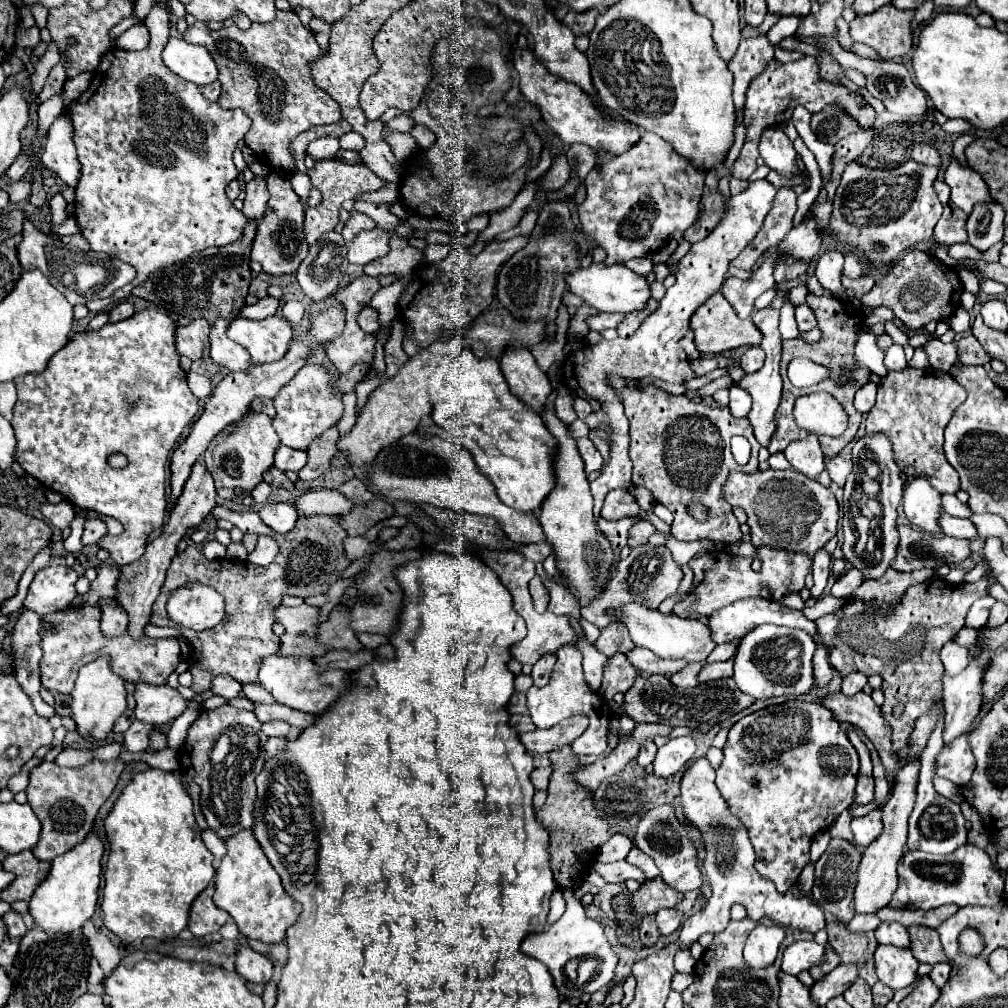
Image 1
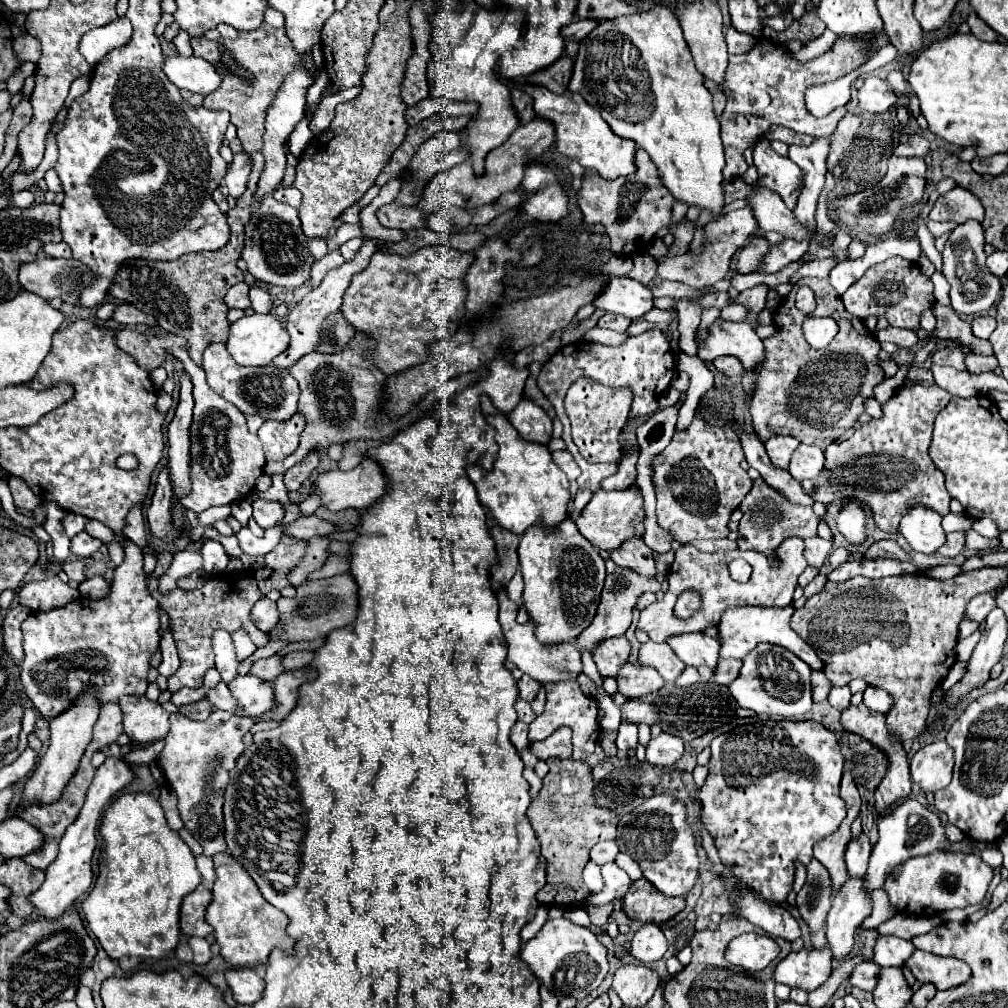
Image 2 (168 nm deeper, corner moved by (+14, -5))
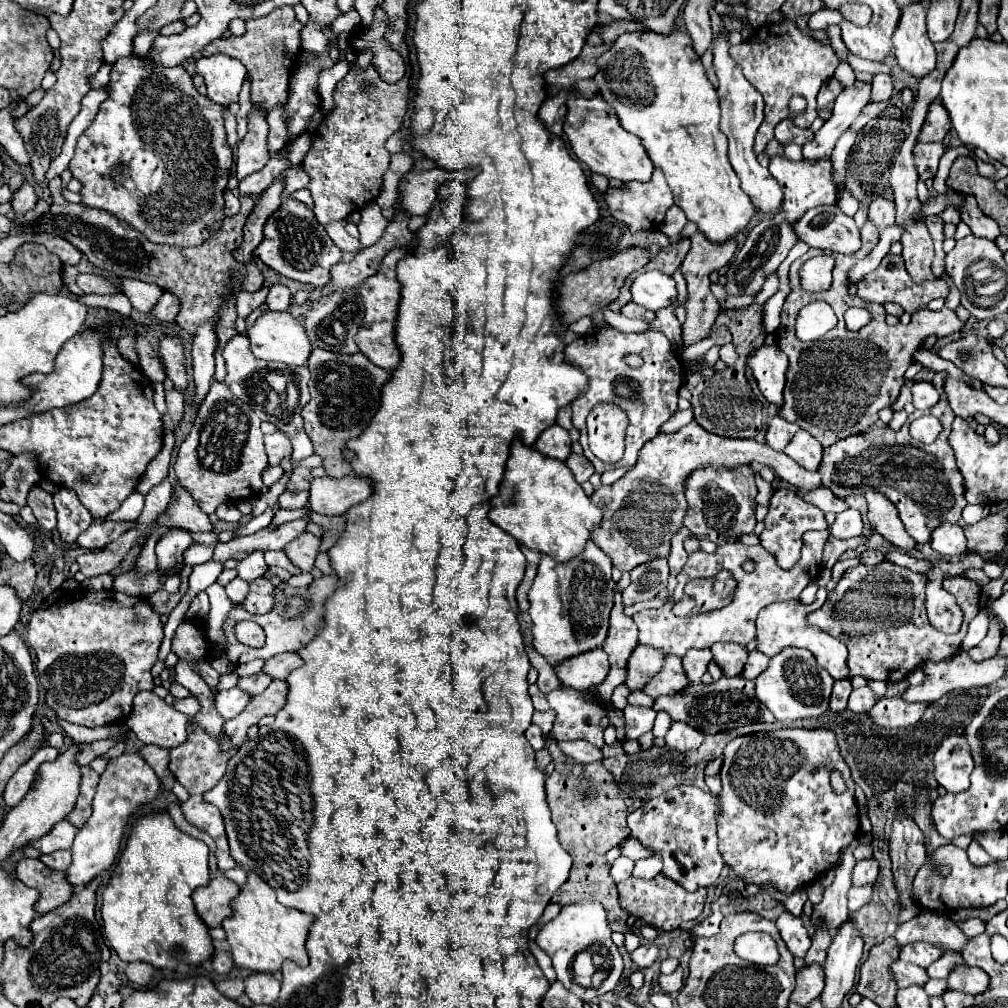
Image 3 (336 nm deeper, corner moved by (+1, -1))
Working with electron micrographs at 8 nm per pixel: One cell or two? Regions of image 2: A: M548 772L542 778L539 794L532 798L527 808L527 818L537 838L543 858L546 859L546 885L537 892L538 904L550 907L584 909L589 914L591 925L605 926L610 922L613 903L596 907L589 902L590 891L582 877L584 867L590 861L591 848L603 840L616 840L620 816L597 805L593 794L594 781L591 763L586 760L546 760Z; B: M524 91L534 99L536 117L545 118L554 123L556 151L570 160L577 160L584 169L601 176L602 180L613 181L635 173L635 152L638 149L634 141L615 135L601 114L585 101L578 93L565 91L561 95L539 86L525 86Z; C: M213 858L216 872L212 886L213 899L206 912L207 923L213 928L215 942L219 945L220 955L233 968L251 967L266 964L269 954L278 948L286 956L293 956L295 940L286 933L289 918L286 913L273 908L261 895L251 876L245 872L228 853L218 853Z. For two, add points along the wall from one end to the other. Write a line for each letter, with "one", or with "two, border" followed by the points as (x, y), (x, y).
A: one
B: one
C: one

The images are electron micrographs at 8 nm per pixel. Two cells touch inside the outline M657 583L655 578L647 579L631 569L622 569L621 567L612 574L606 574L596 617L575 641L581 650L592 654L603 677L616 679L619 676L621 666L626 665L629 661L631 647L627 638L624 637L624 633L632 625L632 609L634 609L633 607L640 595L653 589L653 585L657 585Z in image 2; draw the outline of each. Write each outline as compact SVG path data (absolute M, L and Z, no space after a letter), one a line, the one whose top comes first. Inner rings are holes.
M621 567L617 568L612 574L606 574L596 617L594 617L592 624L575 641L577 646L581 650L594 654L594 650L598 648L598 645L602 644L602 641L612 640L614 637L624 635L630 625L632 625L632 609L634 609L633 607L638 598L642 593L653 589L653 585L657 585L657 583L655 578L647 579L646 577L641 577L635 571L631 571L631 569L622 569Z
M620 635L612 640L602 641L592 656L603 677L616 679L619 676L621 666L626 665L629 661L630 654L629 641L624 635Z

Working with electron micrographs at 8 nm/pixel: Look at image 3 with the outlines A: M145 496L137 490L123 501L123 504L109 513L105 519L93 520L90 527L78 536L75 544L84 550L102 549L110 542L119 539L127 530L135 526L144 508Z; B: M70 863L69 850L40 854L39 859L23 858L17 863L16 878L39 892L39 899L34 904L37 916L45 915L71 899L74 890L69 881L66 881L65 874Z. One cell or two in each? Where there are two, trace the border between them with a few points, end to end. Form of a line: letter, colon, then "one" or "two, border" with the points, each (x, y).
A: two, border (104, 519), (119, 521), (134, 523)
B: two, border (39, 859), (51, 868), (64, 872)

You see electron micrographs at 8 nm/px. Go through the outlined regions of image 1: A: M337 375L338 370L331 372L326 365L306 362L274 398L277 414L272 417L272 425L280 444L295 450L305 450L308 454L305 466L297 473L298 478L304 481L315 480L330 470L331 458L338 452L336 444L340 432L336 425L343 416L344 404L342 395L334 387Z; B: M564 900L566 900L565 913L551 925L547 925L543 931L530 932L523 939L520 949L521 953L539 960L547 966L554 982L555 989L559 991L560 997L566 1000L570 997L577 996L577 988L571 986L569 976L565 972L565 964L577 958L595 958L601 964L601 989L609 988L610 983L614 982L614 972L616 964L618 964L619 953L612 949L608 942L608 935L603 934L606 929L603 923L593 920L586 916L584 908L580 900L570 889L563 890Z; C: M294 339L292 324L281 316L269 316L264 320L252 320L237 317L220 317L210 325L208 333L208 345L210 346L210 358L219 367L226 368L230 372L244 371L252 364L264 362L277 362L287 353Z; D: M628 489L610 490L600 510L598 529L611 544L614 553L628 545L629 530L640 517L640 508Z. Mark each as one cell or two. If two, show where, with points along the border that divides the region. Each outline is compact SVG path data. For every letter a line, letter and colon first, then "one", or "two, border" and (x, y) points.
A: two, border (335, 426), (331, 425), (323, 431), (309, 445), (306, 451)
B: one
C: two, border (232, 319), (225, 333), (248, 353), (253, 363)
D: two, border (602, 518), (608, 520), (615, 520), (624, 516), (638, 518)

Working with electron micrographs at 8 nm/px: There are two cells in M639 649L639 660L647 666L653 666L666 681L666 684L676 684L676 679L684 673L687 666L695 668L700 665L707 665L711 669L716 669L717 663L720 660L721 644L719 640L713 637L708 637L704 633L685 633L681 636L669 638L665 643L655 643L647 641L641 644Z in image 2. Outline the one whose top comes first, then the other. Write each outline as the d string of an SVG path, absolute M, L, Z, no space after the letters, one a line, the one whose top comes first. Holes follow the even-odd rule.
M685 633L666 641L685 665L695 668L707 665L716 669L720 660L721 644L719 640L708 637L704 633Z
M647 641L641 644L639 649L639 660L647 666L653 666L666 681L666 684L676 684L676 679L684 673L684 661L676 655L675 651L669 647L668 643L655 643Z

